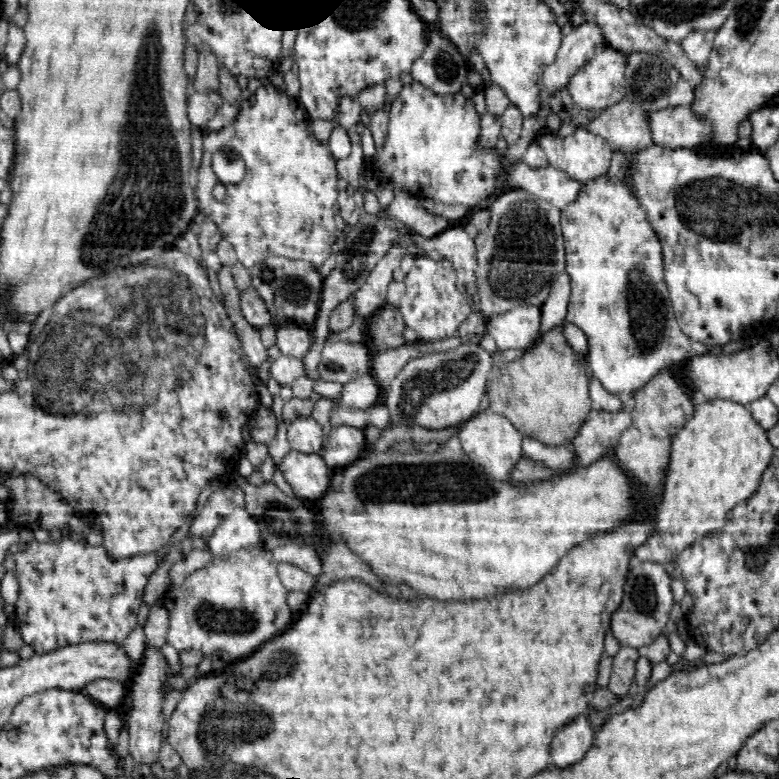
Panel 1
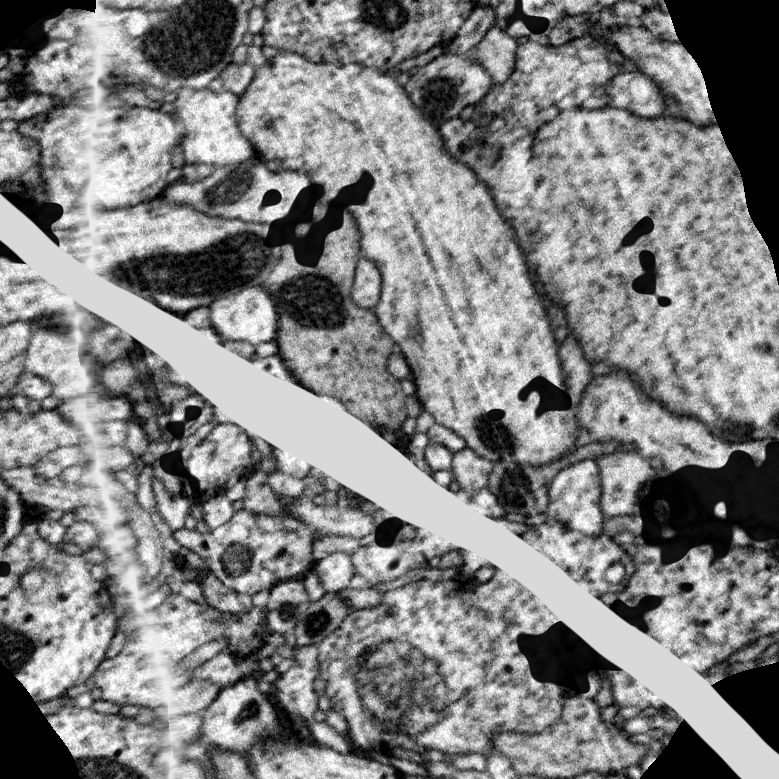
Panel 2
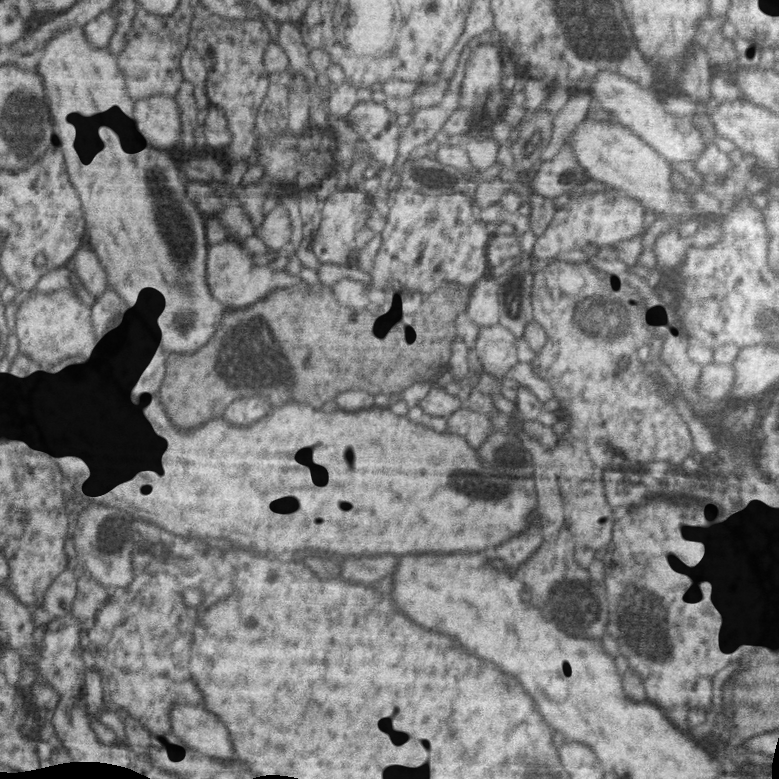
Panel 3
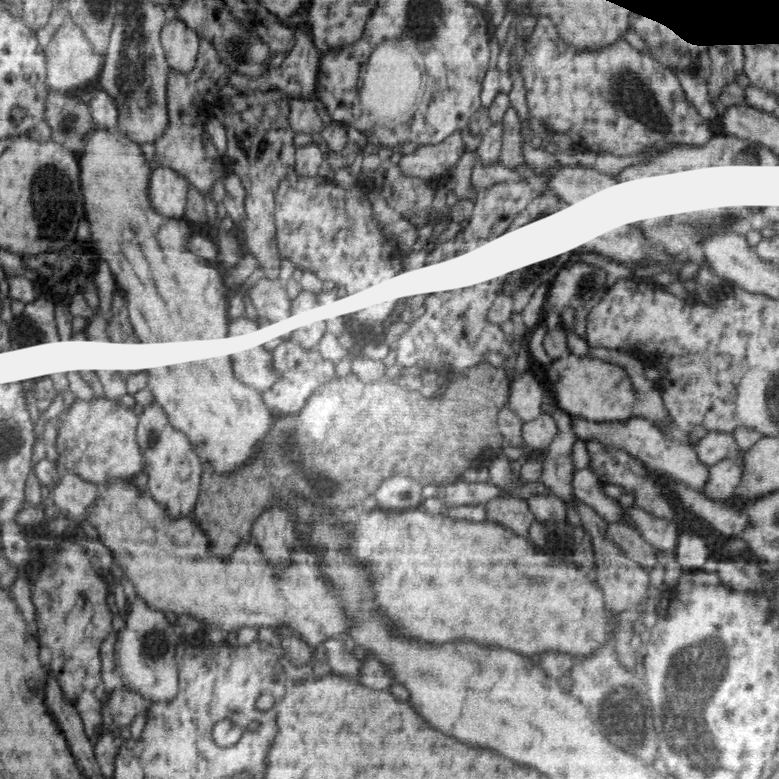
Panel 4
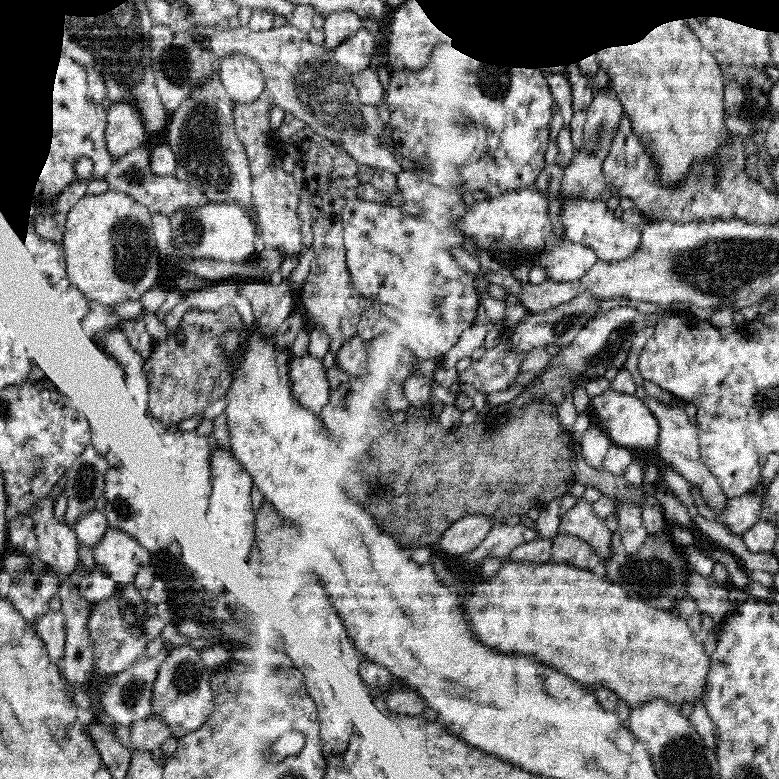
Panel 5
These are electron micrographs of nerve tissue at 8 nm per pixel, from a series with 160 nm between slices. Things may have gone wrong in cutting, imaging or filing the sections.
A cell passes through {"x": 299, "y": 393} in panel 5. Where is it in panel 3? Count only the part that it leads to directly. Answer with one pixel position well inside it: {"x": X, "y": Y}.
{"x": 234, "y": 282}

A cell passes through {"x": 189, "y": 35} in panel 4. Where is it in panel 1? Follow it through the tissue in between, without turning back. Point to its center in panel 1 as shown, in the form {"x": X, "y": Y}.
{"x": 601, "y": 83}

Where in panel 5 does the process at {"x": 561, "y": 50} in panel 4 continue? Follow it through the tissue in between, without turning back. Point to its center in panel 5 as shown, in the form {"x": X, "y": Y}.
{"x": 628, "y": 169}

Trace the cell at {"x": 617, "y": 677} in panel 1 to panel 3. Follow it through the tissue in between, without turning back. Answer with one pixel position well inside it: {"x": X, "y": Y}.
{"x": 90, "y": 597}

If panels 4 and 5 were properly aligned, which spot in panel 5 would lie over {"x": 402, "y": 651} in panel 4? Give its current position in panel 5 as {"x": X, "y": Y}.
{"x": 454, "y": 675}

